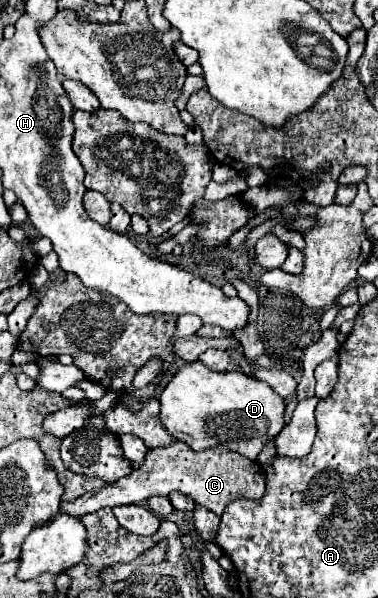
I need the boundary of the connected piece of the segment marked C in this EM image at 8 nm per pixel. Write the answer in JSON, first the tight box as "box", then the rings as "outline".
{"box":[59,441,265,517],"outline":[[[173,441],[167,447],[149,449],[143,459],[143,465],[137,467],[131,473],[131,477],[123,477],[113,485],[105,485],[97,493],[85,493],[83,497],[71,503],[61,503],[59,513],[67,513],[71,517],[83,517],[103,507],[141,503],[143,499],[149,499],[153,495],[169,495],[171,491],[181,491],[189,495],[195,503],[221,515],[223,509],[235,499],[241,499],[241,497],[261,499],[263,497],[265,477],[261,475],[259,467],[261,467],[259,463],[249,461],[243,455],[231,449],[223,449],[219,445],[211,449],[203,449],[203,451],[191,451],[185,443]]]}

